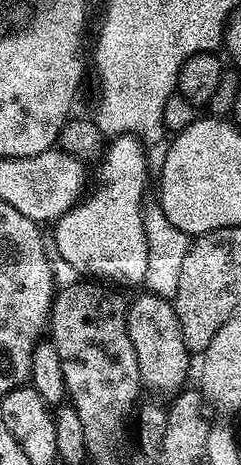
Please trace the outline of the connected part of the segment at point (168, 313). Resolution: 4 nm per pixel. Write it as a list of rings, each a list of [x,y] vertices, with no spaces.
[[[143,294],[128,304],[128,329],[130,342],[134,342],[134,354],[138,354],[140,382],[152,392],[175,394],[185,387],[190,353],[182,338],[182,326],[178,326],[175,303],[160,296]]]

